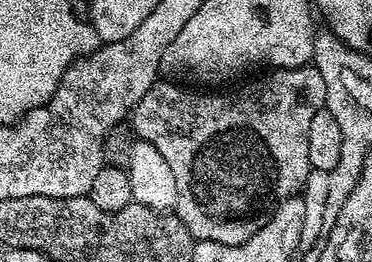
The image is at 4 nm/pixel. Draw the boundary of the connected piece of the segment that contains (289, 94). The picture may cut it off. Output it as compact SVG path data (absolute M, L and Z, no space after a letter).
M312 64L286 70L270 69L262 74L265 74L262 78L230 94L202 92L173 80L159 80L133 109L132 133L140 141L159 148L171 172L175 172L175 213L198 242L241 246L268 224L273 211L285 199L302 193L311 175L307 160L307 128L311 128L315 112L325 106L327 88L323 88L323 76L319 76L317 67Z

